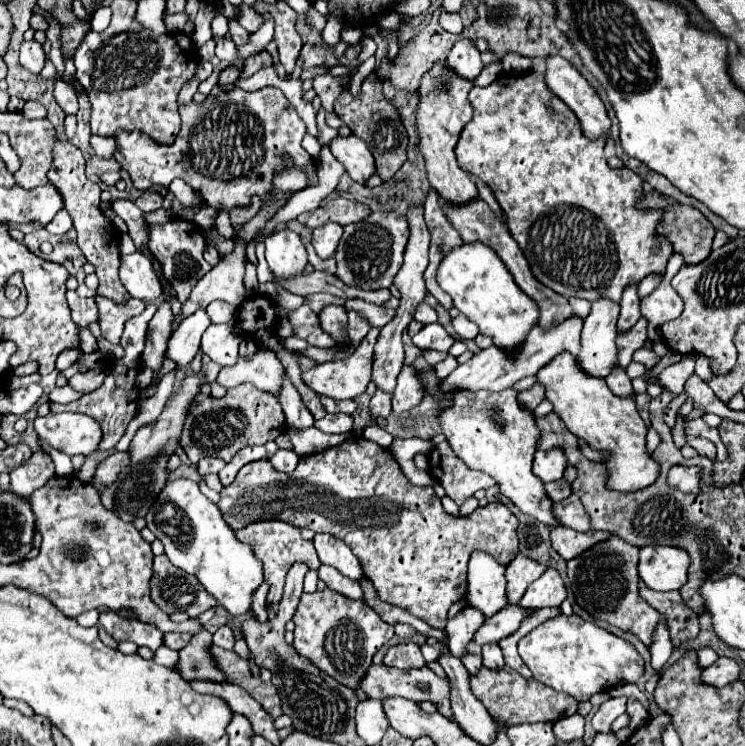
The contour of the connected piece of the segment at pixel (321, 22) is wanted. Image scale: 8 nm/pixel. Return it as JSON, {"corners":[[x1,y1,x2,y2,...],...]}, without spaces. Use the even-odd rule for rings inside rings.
{"corners":[[310,2,310,12,306,12,307,22,312,28,322,31,326,25,326,18,318,12,314,7,314,2]]}

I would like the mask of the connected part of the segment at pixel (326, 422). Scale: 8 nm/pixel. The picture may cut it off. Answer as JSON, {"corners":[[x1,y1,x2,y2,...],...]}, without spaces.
{"corners":[[328,414,326,418,318,420,314,426,328,434,348,434,352,432,354,422,352,422,352,416,348,414]]}

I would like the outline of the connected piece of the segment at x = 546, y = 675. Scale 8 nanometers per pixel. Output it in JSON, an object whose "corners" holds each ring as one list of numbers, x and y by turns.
{"corners":[[560,614,534,628,534,632,520,640,520,656,536,680,574,696,578,702,620,682,636,682,644,674,644,660,632,644,576,614]]}

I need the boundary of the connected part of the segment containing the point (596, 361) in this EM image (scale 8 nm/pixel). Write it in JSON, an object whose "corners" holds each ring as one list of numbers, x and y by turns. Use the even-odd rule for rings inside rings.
{"corners":[[610,300,592,302,592,312,584,318,582,330,582,348,576,356,582,372,594,378,606,378,618,362,618,346,616,346,616,322,618,322,620,306]]}

